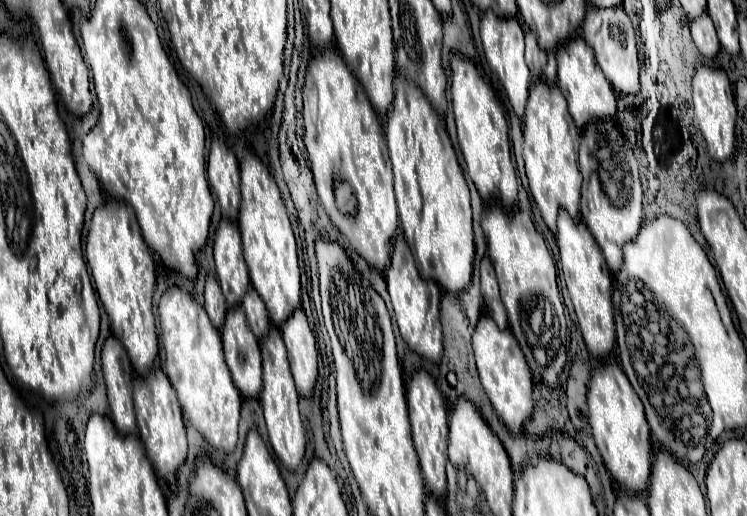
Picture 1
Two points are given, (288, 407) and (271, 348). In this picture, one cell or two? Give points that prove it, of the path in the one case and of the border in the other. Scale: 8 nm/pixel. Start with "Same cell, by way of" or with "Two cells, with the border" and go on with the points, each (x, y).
Same cell, by way of (280, 402), (279, 366)

